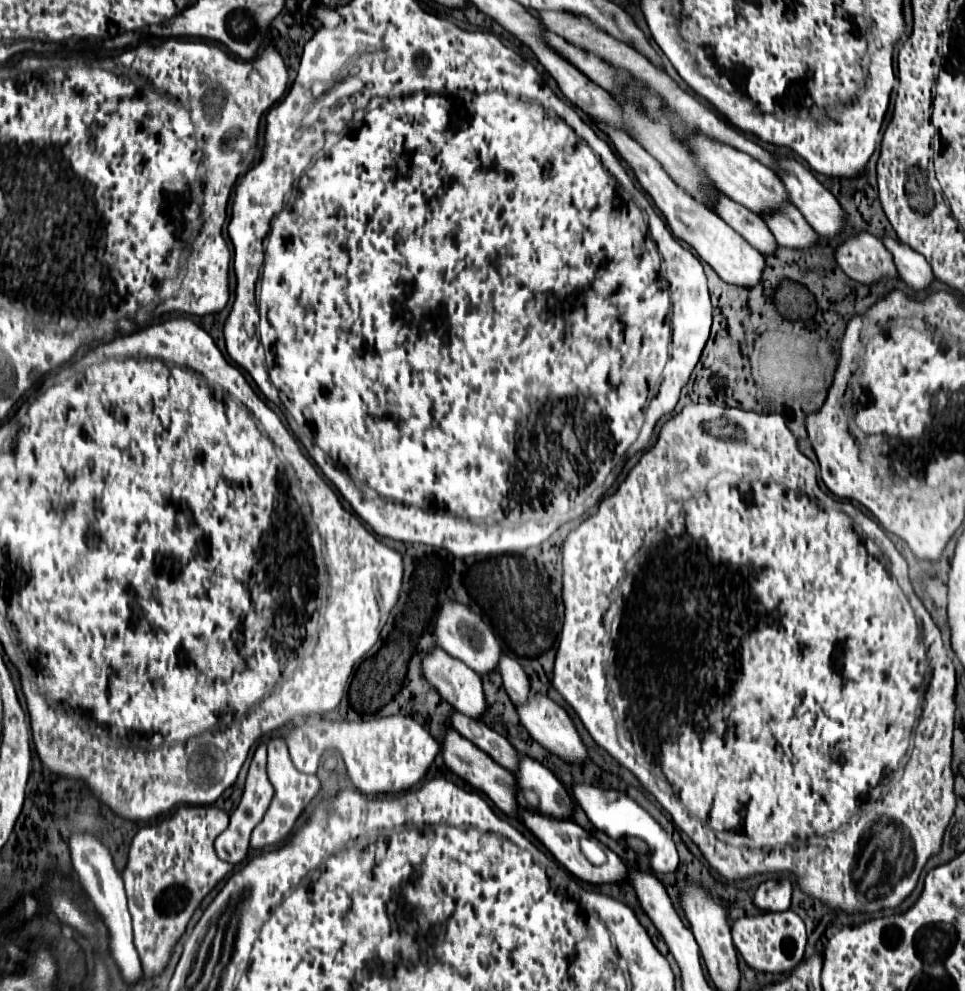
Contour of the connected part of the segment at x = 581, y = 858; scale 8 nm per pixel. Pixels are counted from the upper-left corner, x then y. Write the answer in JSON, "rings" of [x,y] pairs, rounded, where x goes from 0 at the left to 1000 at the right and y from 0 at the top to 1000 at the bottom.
{"rings":[[[540,817],[540,827],[542,831],[565,852],[565,856],[600,888],[608,890],[608,892],[617,892],[617,894],[623,894],[623,892],[639,892],[639,890],[648,890],[652,886],[652,880],[650,880],[650,874],[648,870],[631,856],[627,856],[627,862],[629,862],[629,870],[623,872],[623,874],[615,874],[602,854],[600,854],[600,848],[602,846],[608,846],[608,848],[615,848],[615,844],[610,840],[606,840],[600,831],[592,829],[592,827],[575,827],[575,825],[569,825],[569,823],[563,823],[563,821],[554,821],[554,819],[548,819],[548,817]]]}

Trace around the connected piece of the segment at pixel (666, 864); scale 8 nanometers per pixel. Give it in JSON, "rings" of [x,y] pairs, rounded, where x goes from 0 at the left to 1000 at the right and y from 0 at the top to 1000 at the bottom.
{"rings":[[[596,791],[594,801],[596,801],[596,807],[600,809],[600,813],[604,815],[604,819],[608,821],[608,825],[615,829],[615,834],[619,838],[627,840],[635,848],[662,846],[664,850],[668,850],[670,856],[673,856],[673,874],[675,874],[677,880],[691,882],[691,880],[702,878],[704,864],[702,864],[697,848],[683,834],[683,829],[670,817],[666,817],[658,807],[654,807],[650,801],[639,799],[639,797],[623,797],[623,795],[608,793],[608,791]]]}

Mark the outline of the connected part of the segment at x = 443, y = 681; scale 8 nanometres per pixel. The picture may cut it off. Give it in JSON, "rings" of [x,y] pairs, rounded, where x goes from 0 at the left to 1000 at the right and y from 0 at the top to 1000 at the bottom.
{"rings":[[[451,654],[449,658],[445,658],[440,662],[438,680],[474,718],[478,718],[486,725],[492,725],[492,727],[498,727],[501,720],[505,718],[505,706],[503,706],[503,700],[501,700],[498,684],[486,672],[482,672],[478,666],[465,662],[461,656]]]}

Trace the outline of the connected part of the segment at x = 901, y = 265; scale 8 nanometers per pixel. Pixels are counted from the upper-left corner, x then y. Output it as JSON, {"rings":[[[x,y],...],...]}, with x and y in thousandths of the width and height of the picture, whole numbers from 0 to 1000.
{"rings":[[[921,238],[915,240],[915,246],[925,256],[930,272],[932,272],[934,281],[940,285],[940,289],[944,293],[954,295],[954,293],[965,289],[969,279],[967,279],[967,272],[965,272],[963,264],[954,256],[950,256],[940,246],[934,246],[934,244],[930,244],[930,242],[921,240]]]}

